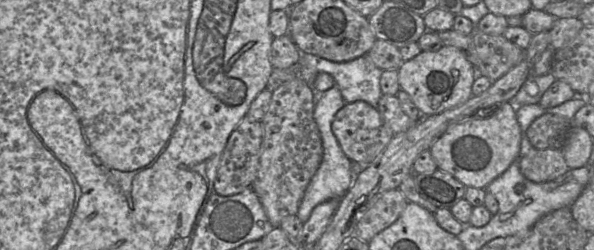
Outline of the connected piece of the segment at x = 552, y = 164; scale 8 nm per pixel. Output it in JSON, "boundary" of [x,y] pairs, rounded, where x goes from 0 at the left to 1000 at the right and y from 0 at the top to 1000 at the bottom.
{"boundary":[[[897,596],[875,648],[875,688],[899,732],[931,724],[956,680],[946,596]]]}

